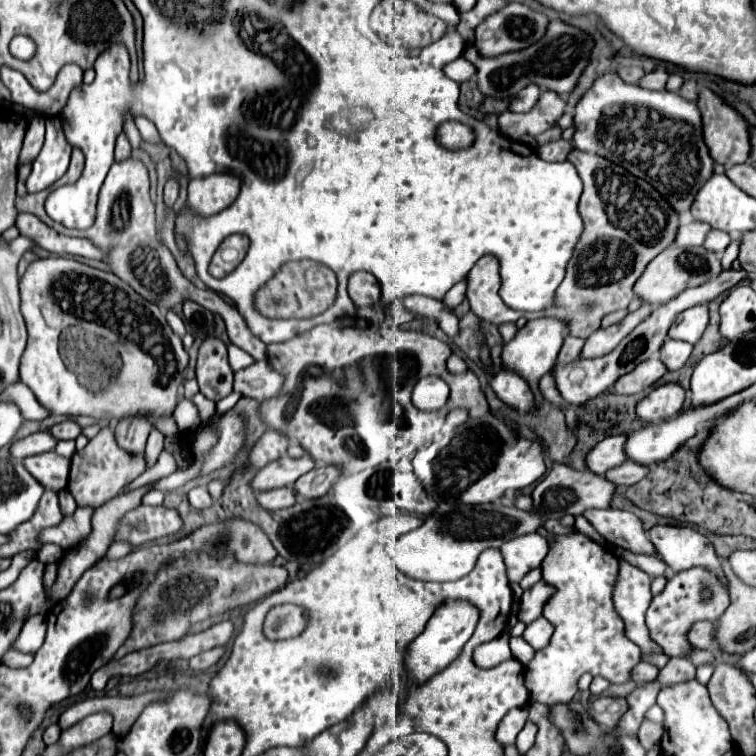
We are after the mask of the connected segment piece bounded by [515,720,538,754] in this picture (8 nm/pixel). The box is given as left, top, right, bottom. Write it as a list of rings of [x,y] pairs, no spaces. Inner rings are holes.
[[[527,720],[527,724],[523,726],[523,730],[519,732],[519,736],[517,736],[517,742],[515,742],[515,746],[517,746],[517,750],[519,750],[521,754],[525,754],[527,750],[531,749],[535,743],[537,730],[537,726],[535,726],[531,720]]]

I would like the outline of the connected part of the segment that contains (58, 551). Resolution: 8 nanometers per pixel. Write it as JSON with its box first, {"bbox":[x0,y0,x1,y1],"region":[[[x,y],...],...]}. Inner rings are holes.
{"bbox":[36,543,63,564],"region":[[[47,543],[36,553],[36,557],[41,562],[48,564],[59,560],[59,558],[62,557],[62,554],[63,549],[60,546],[54,543]]]}

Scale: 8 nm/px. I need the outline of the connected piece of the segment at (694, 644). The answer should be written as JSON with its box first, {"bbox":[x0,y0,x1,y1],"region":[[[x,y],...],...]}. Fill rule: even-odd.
{"bbox":[687,622,715,650],"region":[[[697,622],[689,628],[687,640],[693,650],[709,650],[711,648],[711,632],[715,630],[713,622]]]}

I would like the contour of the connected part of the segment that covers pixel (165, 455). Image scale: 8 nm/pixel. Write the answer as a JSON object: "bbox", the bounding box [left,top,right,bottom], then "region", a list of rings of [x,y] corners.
{"bbox":[124,450,177,492],"region":[[[163,450],[154,466],[147,469],[143,474],[136,478],[132,483],[124,488],[125,492],[129,492],[138,487],[144,486],[149,482],[167,477],[177,470],[175,460],[169,452]]]}

